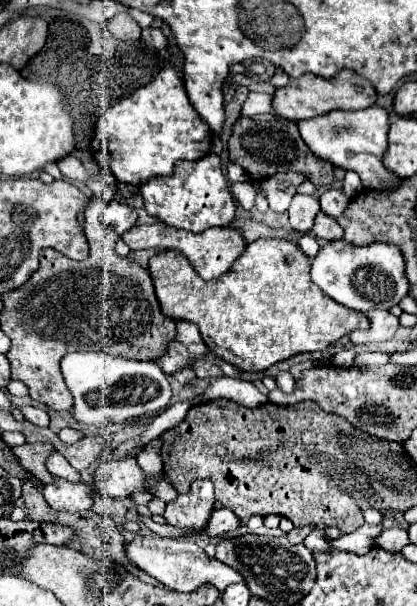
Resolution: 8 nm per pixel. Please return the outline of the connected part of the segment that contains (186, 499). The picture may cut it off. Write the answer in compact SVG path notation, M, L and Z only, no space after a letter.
M197 480L195 484L191 484L189 494L179 494L177 500L167 504L163 518L175 528L191 528L199 534L209 522L213 502L213 482Z

